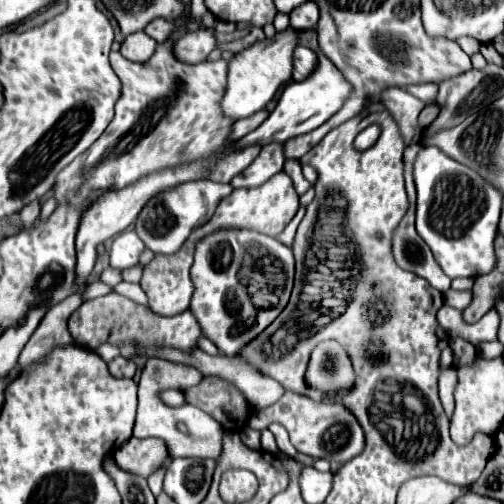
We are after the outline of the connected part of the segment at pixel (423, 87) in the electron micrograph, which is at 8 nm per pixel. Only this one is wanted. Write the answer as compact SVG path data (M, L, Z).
M418 84L418 86L408 86L406 90L425 104L432 104L438 92L438 84Z

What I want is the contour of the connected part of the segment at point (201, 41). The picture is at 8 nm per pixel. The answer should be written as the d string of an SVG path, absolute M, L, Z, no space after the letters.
M200 26L194 32L188 32L184 36L180 36L174 44L174 52L182 62L188 64L196 64L208 58L208 54L218 46L218 38L214 34L214 30L208 30L204 26Z

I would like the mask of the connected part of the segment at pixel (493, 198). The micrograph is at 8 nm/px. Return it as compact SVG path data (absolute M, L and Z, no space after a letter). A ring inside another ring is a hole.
M436 146L420 150L414 164L418 190L416 230L450 278L476 278L496 268L494 238L502 210L502 192L468 166L452 160Z

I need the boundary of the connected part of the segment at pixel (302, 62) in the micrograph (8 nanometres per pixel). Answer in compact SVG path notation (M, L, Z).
M298 46L294 50L294 72L292 72L292 80L298 82L298 80L304 80L306 76L310 76L312 70L316 68L316 62L318 62L318 58L316 58L316 54L310 48Z

